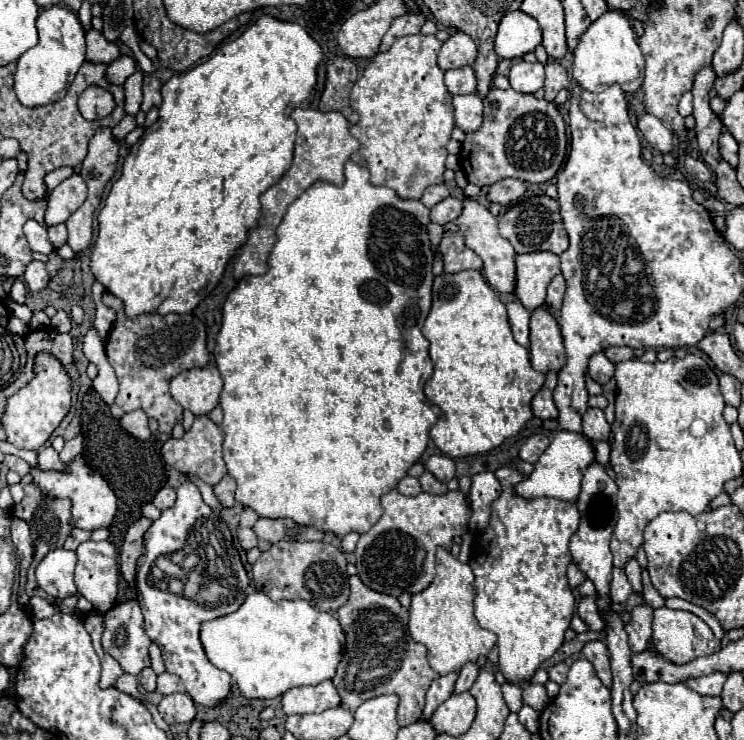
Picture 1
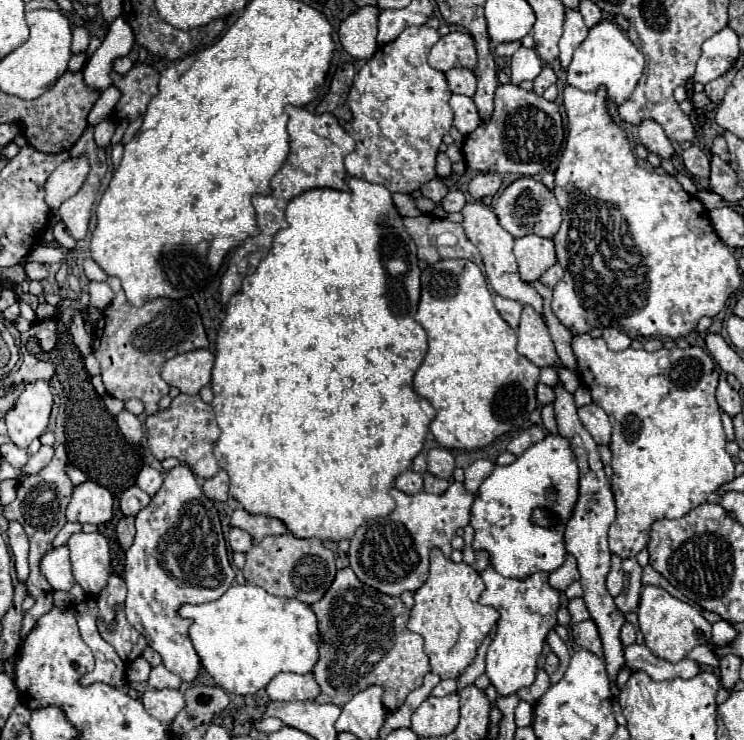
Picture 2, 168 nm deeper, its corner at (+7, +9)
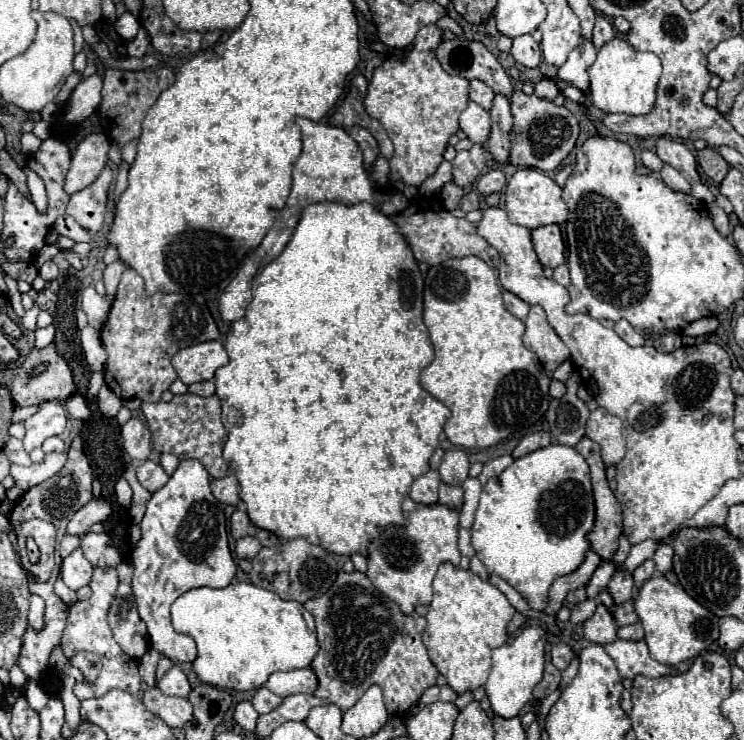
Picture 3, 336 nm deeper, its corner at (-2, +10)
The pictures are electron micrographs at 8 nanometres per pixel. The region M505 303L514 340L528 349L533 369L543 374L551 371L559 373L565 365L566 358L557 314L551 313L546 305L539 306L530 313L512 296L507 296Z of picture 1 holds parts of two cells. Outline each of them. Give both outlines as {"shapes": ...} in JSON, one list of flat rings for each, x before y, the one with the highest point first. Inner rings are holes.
{"shapes":[[[507,296,505,298,509,324,513,337,517,344,520,344,525,349,530,348,530,312,523,308,514,297]],[[548,306,535,308,530,313,531,365,538,372,559,373,565,365,565,349,557,314,551,313]]]}

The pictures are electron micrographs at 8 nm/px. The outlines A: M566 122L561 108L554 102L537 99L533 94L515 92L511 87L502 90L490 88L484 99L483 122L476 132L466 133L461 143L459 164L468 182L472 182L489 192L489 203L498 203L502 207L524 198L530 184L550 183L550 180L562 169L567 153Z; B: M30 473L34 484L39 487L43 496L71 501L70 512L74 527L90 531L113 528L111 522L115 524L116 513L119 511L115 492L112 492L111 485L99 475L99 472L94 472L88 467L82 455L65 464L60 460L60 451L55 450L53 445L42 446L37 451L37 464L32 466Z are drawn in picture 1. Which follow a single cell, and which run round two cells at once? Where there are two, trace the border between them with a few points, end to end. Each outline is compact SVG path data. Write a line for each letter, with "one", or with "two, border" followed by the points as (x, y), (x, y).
A: two, border (527, 185), (520, 179), (505, 177), (485, 188)
B: one

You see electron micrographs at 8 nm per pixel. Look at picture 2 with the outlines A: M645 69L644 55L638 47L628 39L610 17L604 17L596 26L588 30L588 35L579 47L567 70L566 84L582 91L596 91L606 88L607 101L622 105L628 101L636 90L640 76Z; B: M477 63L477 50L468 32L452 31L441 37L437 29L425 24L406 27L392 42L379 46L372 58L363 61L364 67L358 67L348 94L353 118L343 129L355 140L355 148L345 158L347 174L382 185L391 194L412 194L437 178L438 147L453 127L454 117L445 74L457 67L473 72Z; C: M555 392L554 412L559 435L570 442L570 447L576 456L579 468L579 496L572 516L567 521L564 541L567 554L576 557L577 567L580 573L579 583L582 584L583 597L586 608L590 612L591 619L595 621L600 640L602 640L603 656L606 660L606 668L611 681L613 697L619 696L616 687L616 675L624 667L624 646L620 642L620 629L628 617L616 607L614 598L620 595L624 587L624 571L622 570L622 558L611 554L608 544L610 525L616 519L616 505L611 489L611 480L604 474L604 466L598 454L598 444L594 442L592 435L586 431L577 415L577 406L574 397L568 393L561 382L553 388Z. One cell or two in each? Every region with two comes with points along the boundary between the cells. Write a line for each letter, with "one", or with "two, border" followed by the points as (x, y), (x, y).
A: one
B: two, border (441, 38), (431, 47), (426, 59), (432, 67), (444, 74)
C: two, border (611, 554), (605, 586), (613, 598)

